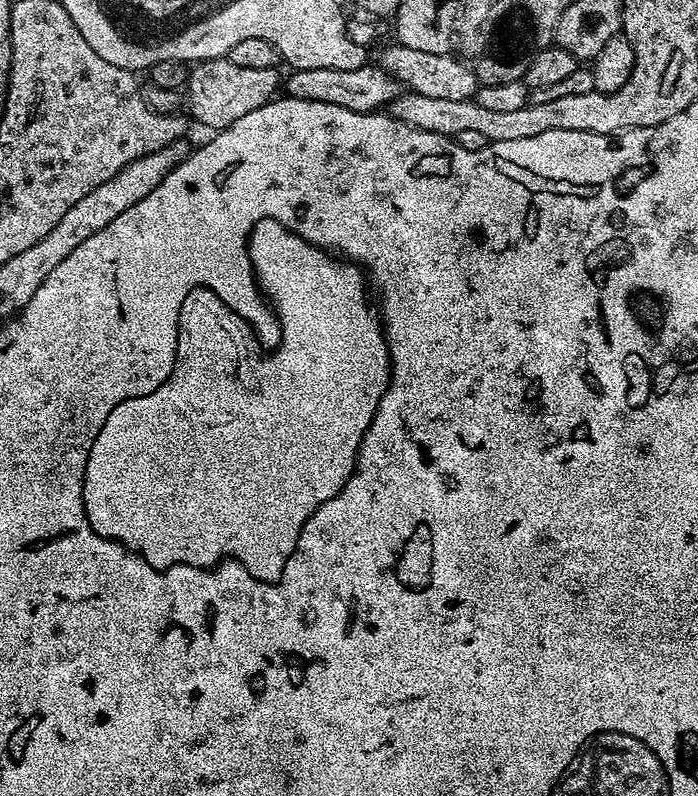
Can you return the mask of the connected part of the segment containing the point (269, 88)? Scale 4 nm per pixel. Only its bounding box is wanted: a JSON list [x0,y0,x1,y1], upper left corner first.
[186,60,282,130]

